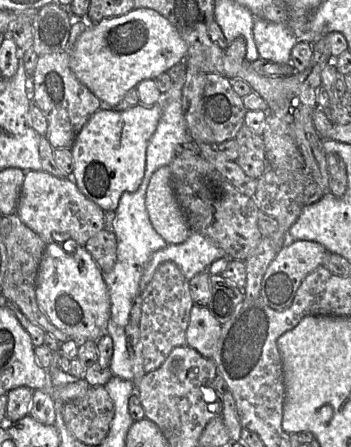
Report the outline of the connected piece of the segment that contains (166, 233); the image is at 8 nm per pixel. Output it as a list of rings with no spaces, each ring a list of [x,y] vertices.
[[[169,165],[153,173],[145,203],[154,229],[168,244],[182,244],[188,239],[192,230],[176,198]]]

